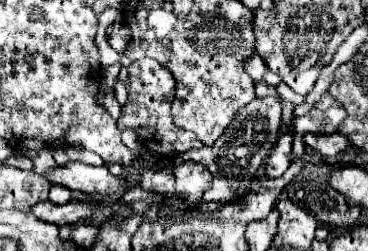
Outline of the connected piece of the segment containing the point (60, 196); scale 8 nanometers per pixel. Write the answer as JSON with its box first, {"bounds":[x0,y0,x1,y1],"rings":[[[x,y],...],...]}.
{"bounds":[50,184,72,204],"rings":[[[58,184],[50,186],[50,202],[54,202],[54,204],[66,204],[70,200],[70,196],[72,196],[72,192],[68,188],[62,188]]]}

